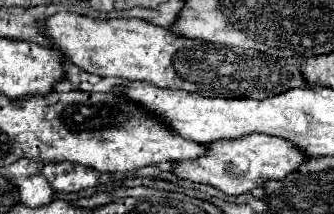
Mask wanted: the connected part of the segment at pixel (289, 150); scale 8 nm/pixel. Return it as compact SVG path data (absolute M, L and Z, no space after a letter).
M251 133L233 141L209 143L207 155L195 161L177 163L173 173L179 175L181 179L213 185L227 195L241 195L257 187L263 187L263 181L273 181L273 179L277 181L277 179L287 177L287 173L293 173L299 165L303 165L303 161L309 161L307 153L303 153L303 149L299 149L297 145L291 145L291 141L283 137Z

